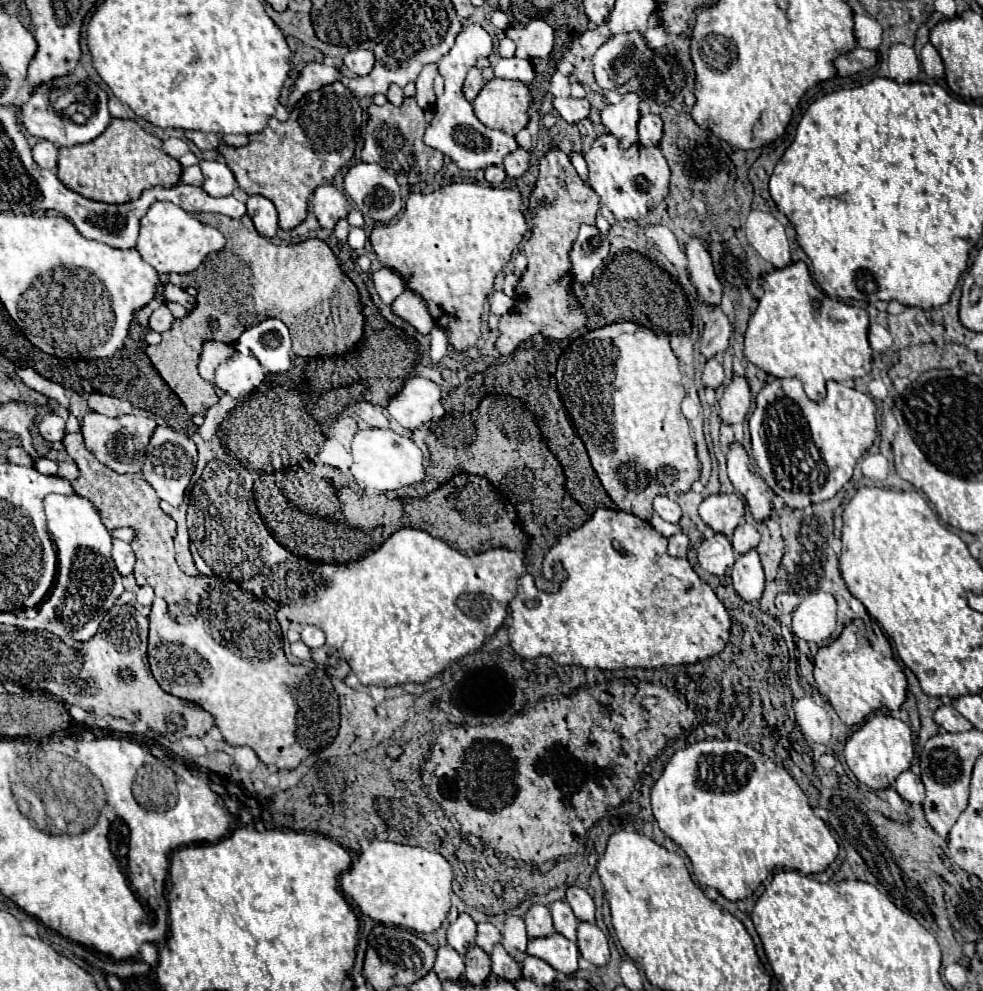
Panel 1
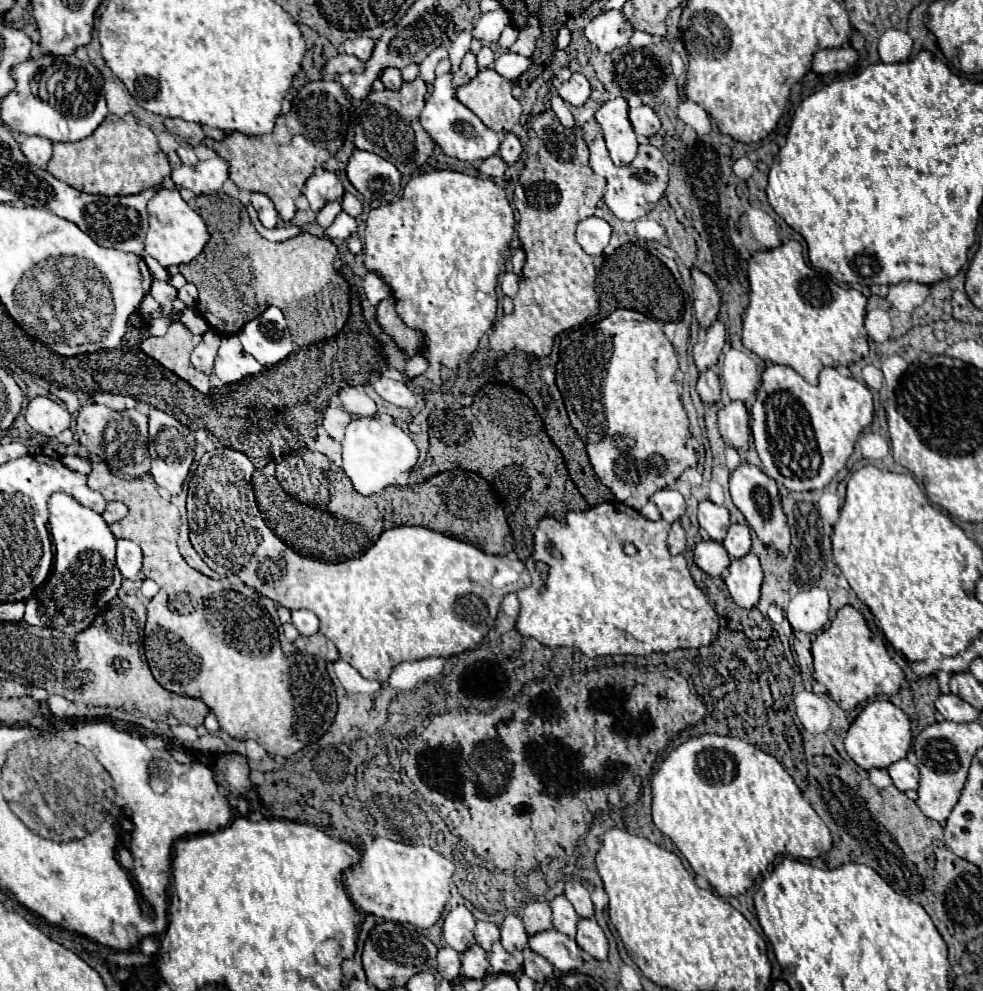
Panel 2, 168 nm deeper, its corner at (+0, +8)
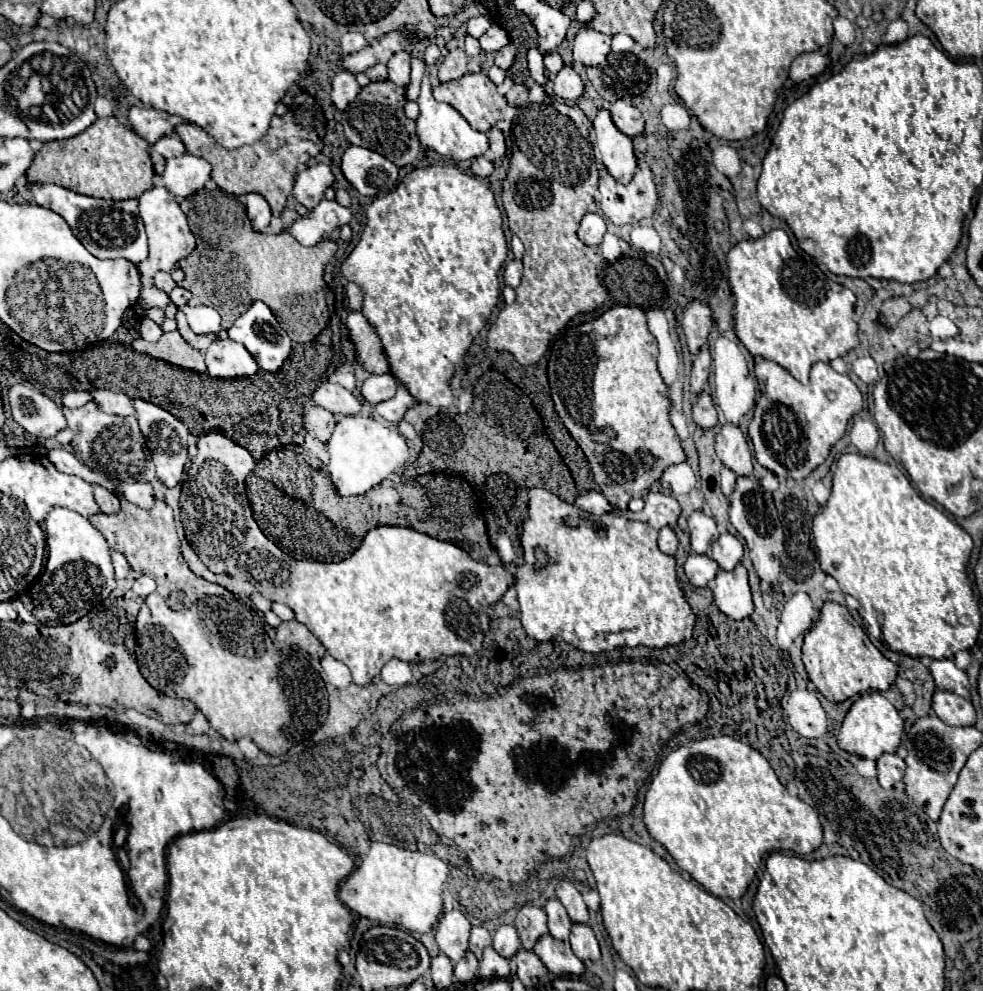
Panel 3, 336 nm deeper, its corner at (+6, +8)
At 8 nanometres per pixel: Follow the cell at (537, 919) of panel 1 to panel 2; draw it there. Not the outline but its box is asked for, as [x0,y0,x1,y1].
[522,901,552,935]

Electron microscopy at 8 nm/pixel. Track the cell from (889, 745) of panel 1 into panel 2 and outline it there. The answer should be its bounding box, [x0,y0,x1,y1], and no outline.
[844,699,912,771]

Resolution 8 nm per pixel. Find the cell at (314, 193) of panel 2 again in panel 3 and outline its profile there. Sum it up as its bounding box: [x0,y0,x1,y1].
[294,163,334,209]

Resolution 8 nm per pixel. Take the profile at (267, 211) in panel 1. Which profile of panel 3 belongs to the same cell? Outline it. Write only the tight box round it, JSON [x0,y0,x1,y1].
[246,193,270,231]

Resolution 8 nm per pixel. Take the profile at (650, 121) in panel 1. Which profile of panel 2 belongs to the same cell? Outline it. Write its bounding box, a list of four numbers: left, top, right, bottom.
[630,105,660,137]

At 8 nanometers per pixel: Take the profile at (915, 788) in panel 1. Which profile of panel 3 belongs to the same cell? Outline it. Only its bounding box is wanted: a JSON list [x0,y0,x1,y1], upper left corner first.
[876,753,906,789]

